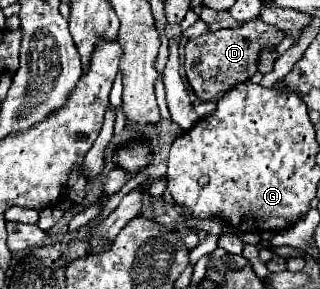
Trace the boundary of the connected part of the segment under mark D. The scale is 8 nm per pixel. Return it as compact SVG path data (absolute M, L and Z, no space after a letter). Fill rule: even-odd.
M262 20L248 22L240 28L230 28L230 30L218 30L218 32L208 32L198 38L192 38L186 42L186 56L184 56L184 68L186 68L186 78L188 84L192 86L194 94L208 102L216 98L218 94L228 92L240 82L246 82L256 74L256 58L262 48L262 44L280 44L284 40L284 32L280 28L274 28L270 24L262 24Z

